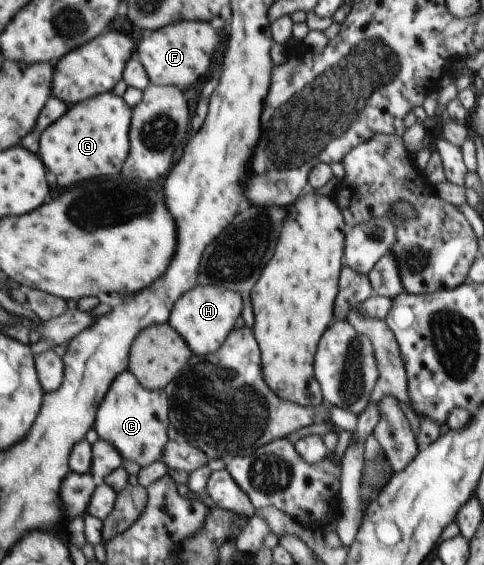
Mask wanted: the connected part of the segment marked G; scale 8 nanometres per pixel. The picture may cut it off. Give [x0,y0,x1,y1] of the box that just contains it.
[40,91,131,188]

